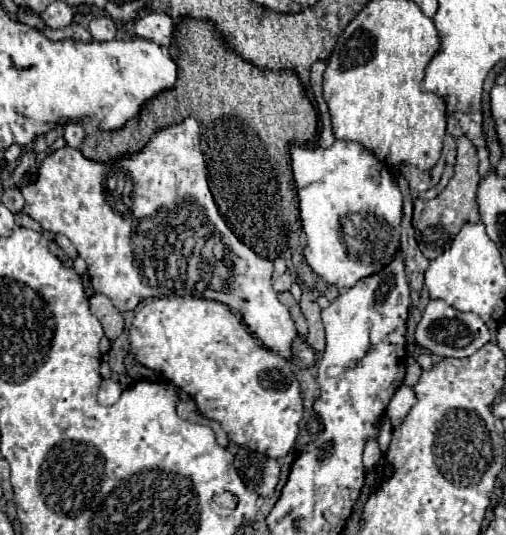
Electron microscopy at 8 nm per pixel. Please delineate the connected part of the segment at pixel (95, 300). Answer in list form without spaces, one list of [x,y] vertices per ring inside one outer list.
[[[95,294],[91,300],[91,310],[93,310],[93,314],[101,320],[101,324],[103,324],[103,330],[105,330],[105,336],[109,338],[109,340],[115,340],[121,332],[123,332],[123,326],[125,326],[125,322],[123,322],[123,314],[111,304],[111,300],[107,298],[107,296],[103,296],[103,294]]]

